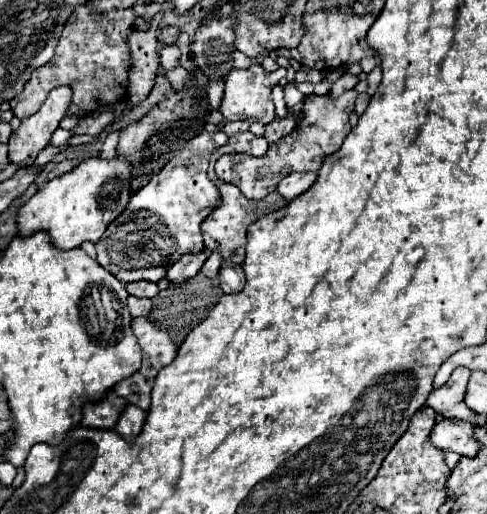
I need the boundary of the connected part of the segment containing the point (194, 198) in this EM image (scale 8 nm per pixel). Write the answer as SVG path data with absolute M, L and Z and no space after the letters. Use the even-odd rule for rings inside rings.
M207 125L205 133L193 137L145 187L135 191L125 211L111 221L105 237L95 243L97 263L123 283L141 279L157 283L181 255L199 253L203 249L199 225L219 201L217 187L207 177L207 165L211 151L225 145L227 139L217 125Z

